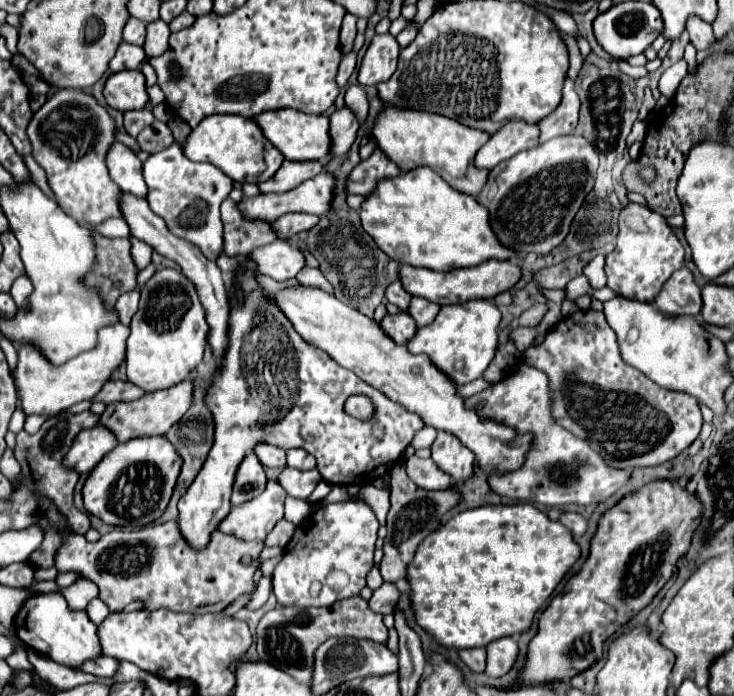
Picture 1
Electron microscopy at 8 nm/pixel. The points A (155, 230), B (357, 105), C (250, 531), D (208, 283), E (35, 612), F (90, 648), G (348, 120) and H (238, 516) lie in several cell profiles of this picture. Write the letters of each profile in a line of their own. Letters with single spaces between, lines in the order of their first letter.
A D
B
C H
E F
G

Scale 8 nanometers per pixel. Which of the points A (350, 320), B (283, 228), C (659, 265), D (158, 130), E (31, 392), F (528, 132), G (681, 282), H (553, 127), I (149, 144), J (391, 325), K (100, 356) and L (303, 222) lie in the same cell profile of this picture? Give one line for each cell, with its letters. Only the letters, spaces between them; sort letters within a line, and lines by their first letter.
A
B L
C
D I
E K
F
G
H
J

